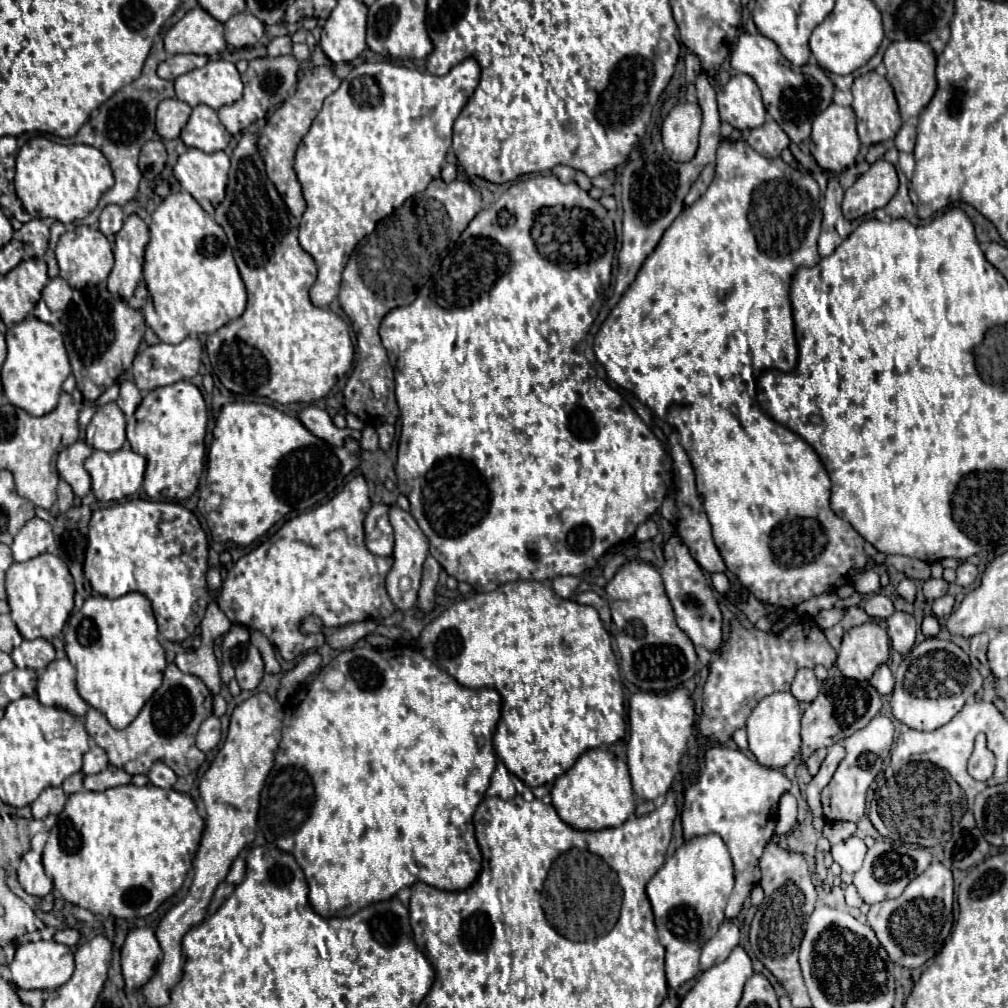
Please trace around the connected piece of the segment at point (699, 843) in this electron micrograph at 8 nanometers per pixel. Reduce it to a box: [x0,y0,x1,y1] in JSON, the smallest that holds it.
[647,834,733,990]

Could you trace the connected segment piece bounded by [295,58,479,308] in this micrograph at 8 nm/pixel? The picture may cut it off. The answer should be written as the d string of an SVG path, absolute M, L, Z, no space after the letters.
M467 58L453 66L445 76L405 68L396 62L363 62L355 66L341 86L325 98L311 130L301 140L295 154L295 172L303 186L306 210L299 224L299 244L315 260L319 274L311 288L311 302L319 308L329 306L341 284L341 272L359 240L371 234L376 224L389 216L415 192L425 190L439 176L451 146L451 128L469 96L479 84L479 64Z

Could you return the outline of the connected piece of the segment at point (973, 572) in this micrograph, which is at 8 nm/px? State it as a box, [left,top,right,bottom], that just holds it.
[957,562,977,586]

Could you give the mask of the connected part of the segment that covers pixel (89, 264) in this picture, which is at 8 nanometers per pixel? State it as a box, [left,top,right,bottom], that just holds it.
[57,226,113,288]

